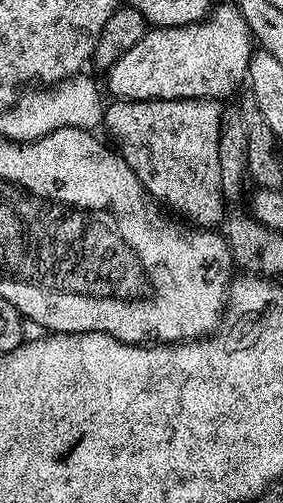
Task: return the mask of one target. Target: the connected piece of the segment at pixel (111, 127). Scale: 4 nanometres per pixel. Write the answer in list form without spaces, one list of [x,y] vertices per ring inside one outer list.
[[[195,97],[181,101],[116,99],[111,103],[104,110],[103,128],[108,128],[111,144],[130,171],[138,175],[149,198],[168,204],[173,214],[181,213],[176,215],[205,231],[219,226],[226,217],[218,153],[221,102]]]

